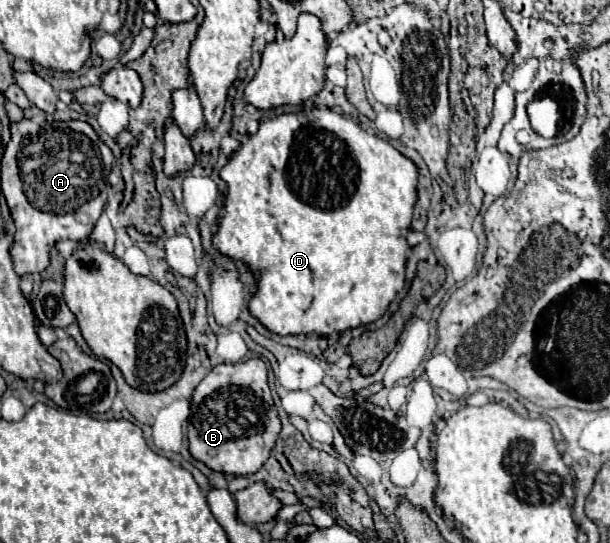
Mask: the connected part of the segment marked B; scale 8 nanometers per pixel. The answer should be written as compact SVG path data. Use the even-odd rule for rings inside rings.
M259 357L213 367L193 391L187 427L189 451L215 471L225 475L249 475L259 471L271 455L279 431L281 421L267 385L267 369Z

